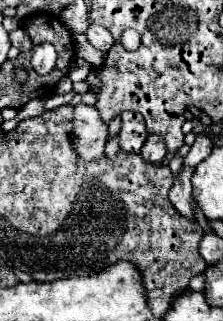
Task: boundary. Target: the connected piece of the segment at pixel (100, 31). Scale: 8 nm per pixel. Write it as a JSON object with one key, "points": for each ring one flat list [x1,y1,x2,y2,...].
{"points":[[90,24,86,36,88,36,88,40,92,42,92,46,98,48,98,50,102,50,102,52,108,52,108,50,114,46,114,38,112,38,112,34,110,34,104,26]]}

